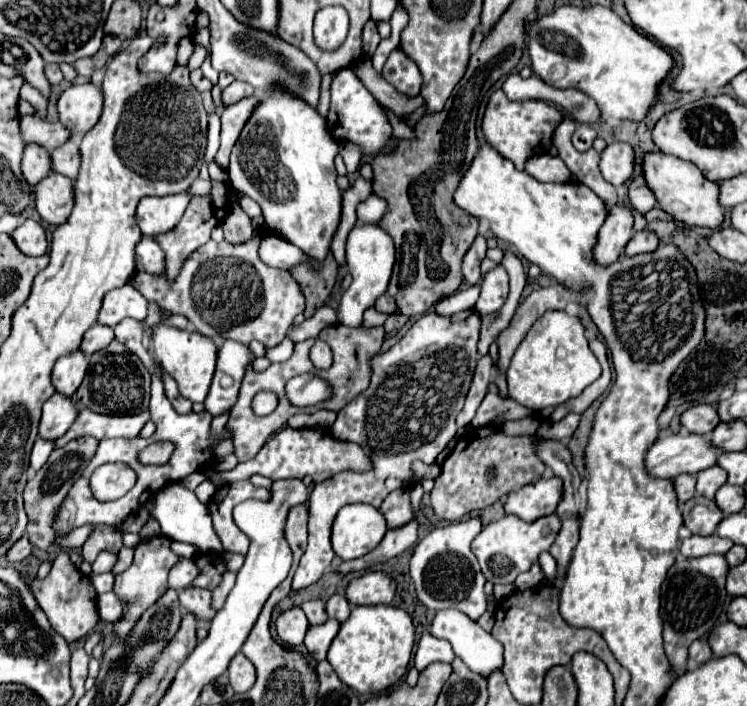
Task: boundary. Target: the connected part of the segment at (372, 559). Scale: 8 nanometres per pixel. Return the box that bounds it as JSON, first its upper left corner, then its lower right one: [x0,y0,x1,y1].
[336,519,418,573]

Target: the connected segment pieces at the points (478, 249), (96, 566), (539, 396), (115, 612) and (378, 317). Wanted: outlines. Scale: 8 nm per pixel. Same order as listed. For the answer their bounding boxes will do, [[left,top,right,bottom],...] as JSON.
[[462,235,486,285],[92,551,116,573],[506,311,600,411],[98,591,122,621],[362,307,387,328]]

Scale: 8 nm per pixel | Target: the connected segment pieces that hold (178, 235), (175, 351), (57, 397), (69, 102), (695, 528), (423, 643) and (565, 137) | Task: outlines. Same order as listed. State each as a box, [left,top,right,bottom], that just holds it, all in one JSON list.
[[156,183,226,281],[152,323,218,403],[40,393,78,439],[58,83,102,133],[682,495,724,535],[414,633,454,671],[554,117,618,213]]

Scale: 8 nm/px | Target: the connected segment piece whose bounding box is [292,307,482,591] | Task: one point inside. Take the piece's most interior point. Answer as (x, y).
(418, 387)

